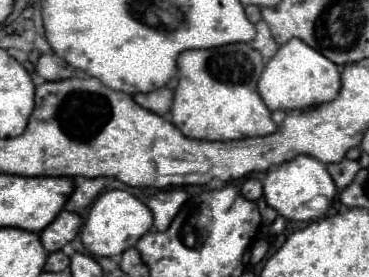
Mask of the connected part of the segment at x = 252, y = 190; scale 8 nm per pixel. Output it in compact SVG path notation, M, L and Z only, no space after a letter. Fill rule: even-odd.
M249 178L243 186L241 186L241 194L247 198L247 200L259 200L261 194L263 194L263 186L257 178Z

